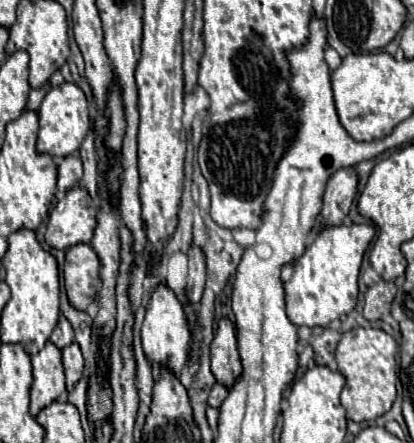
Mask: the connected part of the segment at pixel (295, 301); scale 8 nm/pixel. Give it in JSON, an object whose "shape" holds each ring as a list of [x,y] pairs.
{"shape":[[[342,224],[322,228],[296,264],[284,266],[282,280],[286,288],[286,312],[296,326],[326,328],[332,320],[348,314],[358,298],[358,270],[362,256],[374,238],[370,224]]]}

